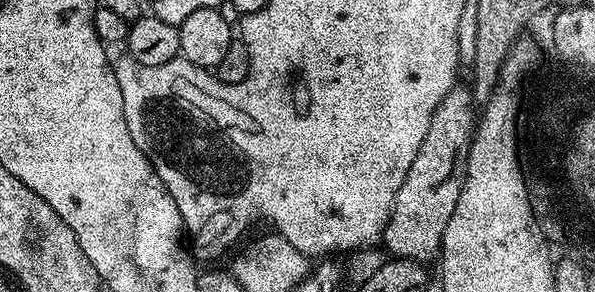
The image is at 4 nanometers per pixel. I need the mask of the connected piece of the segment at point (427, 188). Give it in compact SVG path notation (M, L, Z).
M454 86L439 101L431 117L423 143L407 171L406 180L395 193L393 211L385 227L383 247L398 259L426 261L441 250L443 233L455 213L459 193L465 184L465 166L469 160L469 146L475 132L475 104L468 86Z

